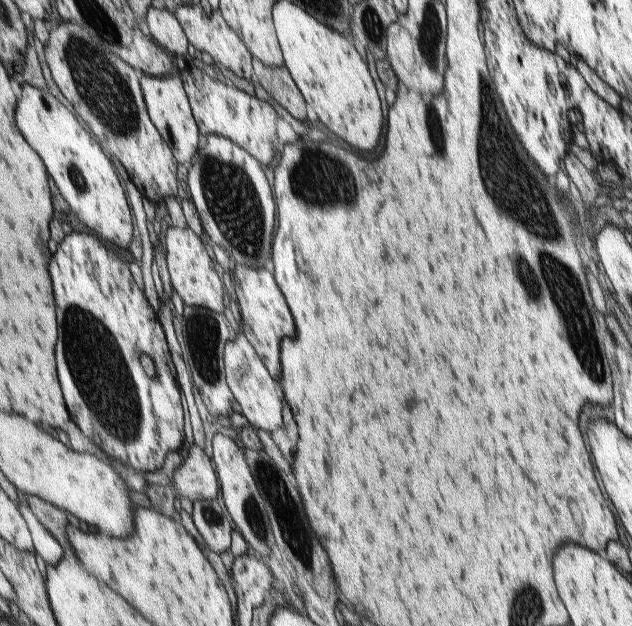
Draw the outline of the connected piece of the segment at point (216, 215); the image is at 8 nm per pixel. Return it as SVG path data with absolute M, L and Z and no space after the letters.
M224 136L205 137L199 156L188 169L188 186L205 233L205 238L229 252L231 260L249 268L269 268L271 238L275 226L275 202L269 180L255 157Z

